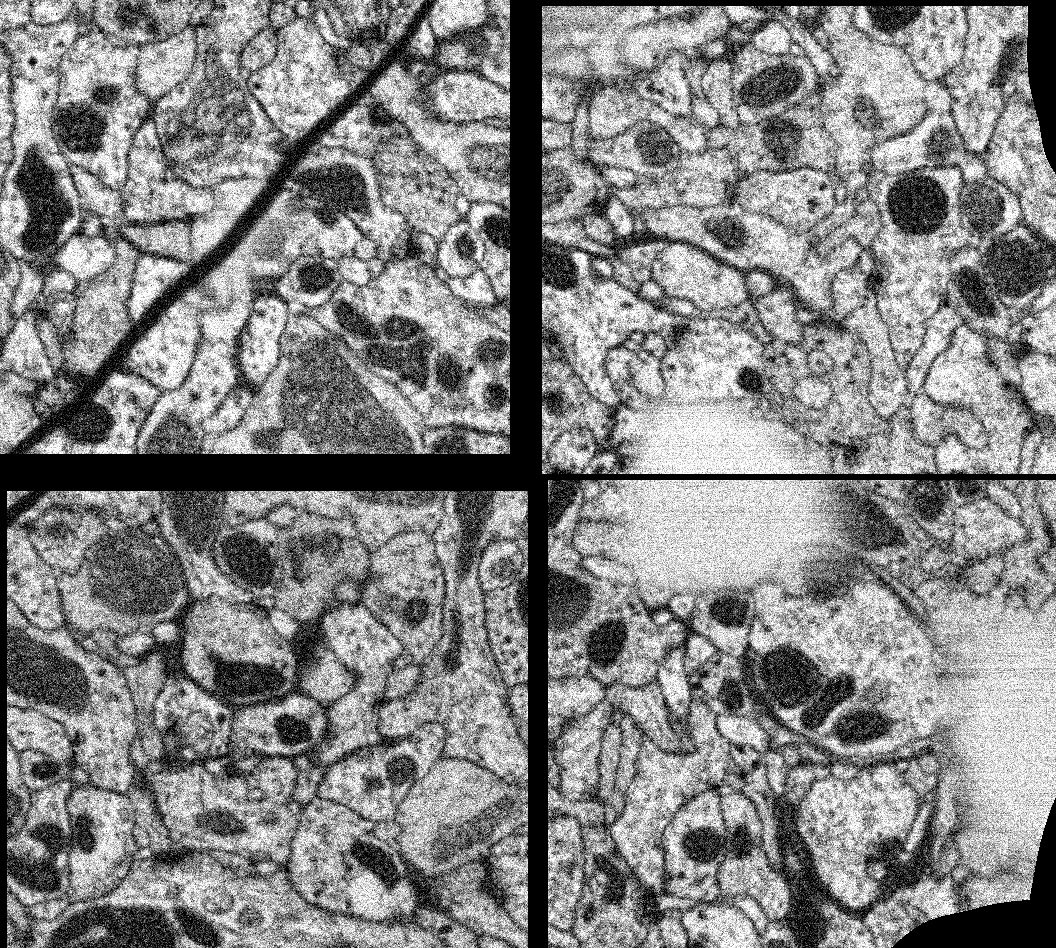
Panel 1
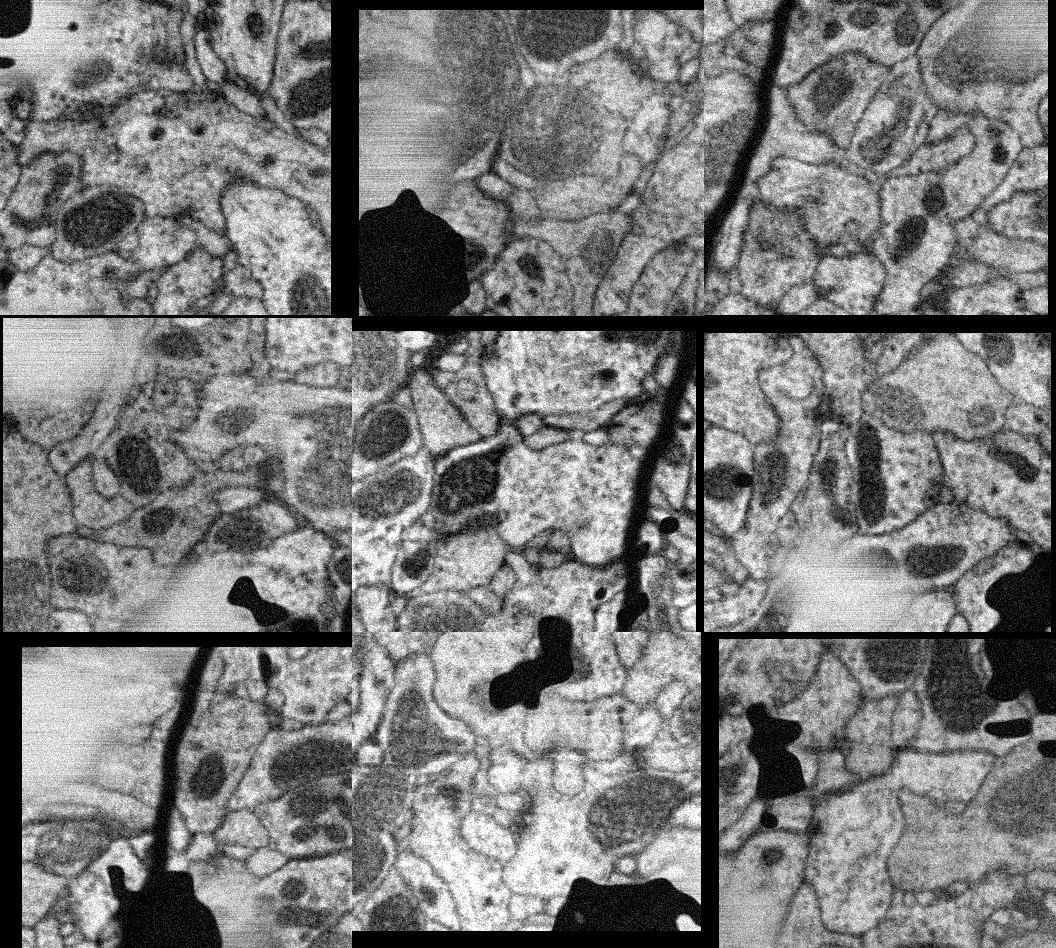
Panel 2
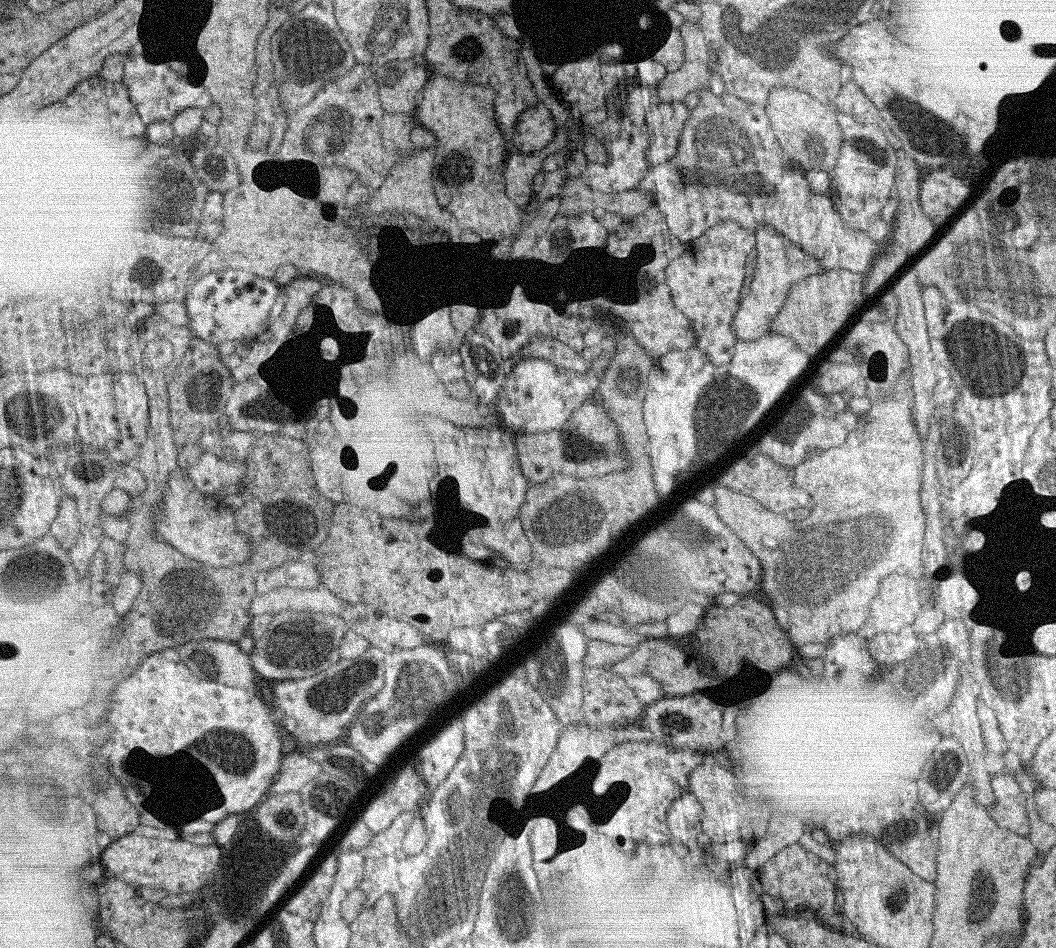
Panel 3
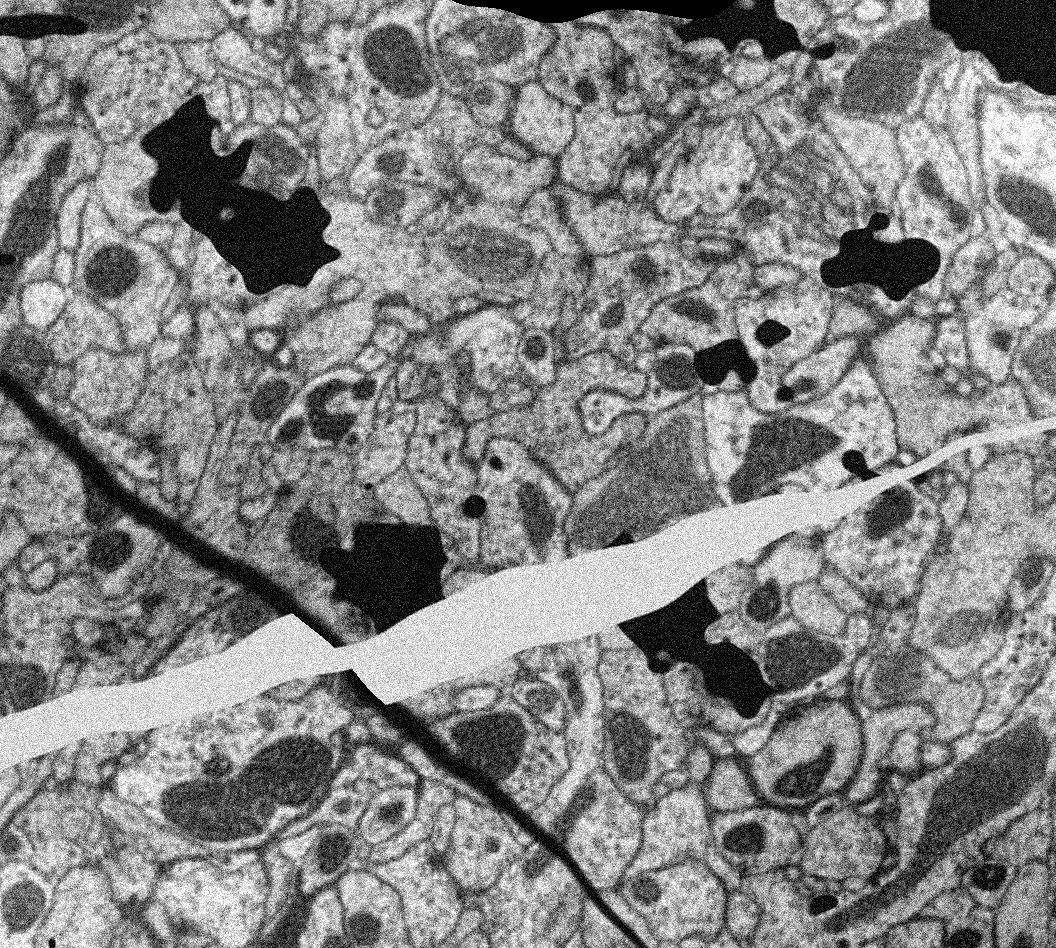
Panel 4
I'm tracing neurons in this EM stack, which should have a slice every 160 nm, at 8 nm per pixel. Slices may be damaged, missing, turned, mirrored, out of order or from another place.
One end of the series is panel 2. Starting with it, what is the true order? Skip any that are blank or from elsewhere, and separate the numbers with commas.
2, 1, 4, 3

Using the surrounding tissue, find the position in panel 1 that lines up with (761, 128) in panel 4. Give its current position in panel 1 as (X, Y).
(258, 60)

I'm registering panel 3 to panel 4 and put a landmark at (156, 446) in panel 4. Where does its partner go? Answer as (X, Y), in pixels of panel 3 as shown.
(97, 423)

